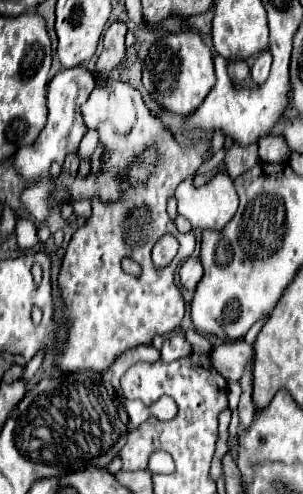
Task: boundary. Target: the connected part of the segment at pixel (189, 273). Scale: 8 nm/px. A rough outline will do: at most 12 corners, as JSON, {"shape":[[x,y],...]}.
{"shape":[[188,258],[180,266],[180,282],[194,290],[204,274],[200,258]]}

